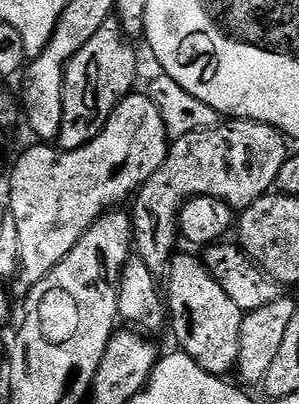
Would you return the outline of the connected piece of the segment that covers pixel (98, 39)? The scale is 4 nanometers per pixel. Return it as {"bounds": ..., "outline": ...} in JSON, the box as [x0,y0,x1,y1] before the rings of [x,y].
{"bounds":[56,19,137,152],"outline":[[[116,19],[103,23],[99,31],[83,44],[82,49],[74,55],[65,68],[63,83],[63,119],[62,127],[56,138],[56,144],[62,152],[78,150],[101,134],[107,127],[107,119],[115,111],[115,107],[124,97],[129,96],[137,81],[137,53],[133,50],[134,42],[126,37],[121,24]]]}

